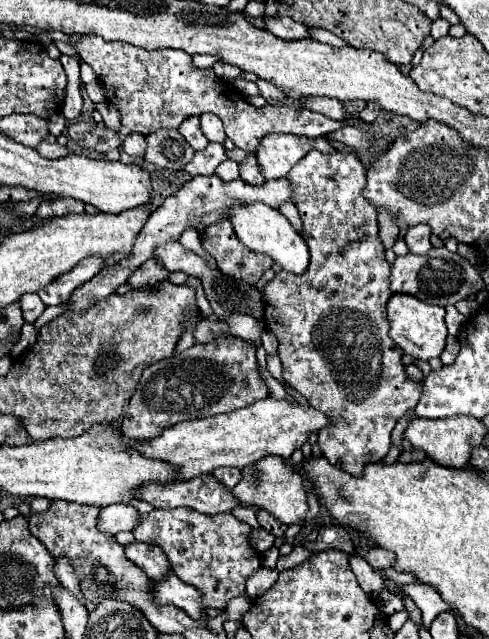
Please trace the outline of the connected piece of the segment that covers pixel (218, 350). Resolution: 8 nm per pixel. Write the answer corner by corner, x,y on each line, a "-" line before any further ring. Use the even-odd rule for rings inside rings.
220,336
148,366
128,402
120,430
134,440
150,440
178,422
232,412
266,396
266,384
258,374
256,348
240,338

